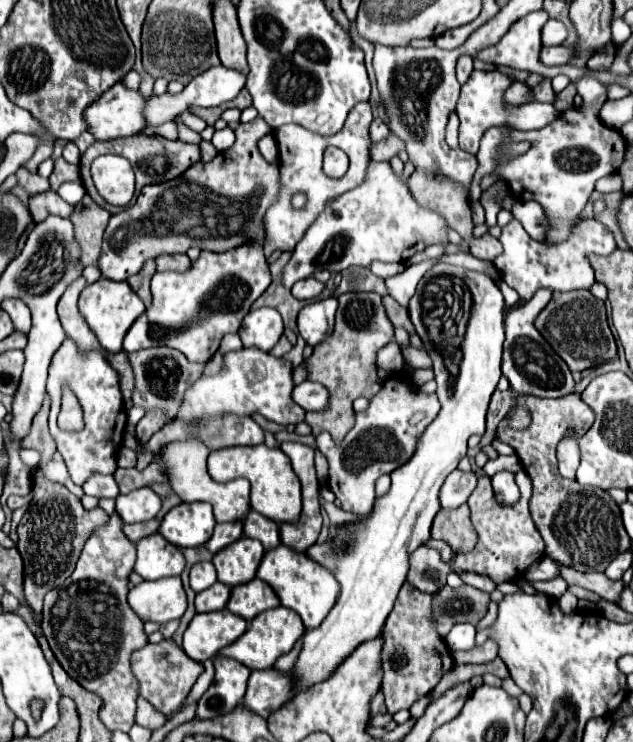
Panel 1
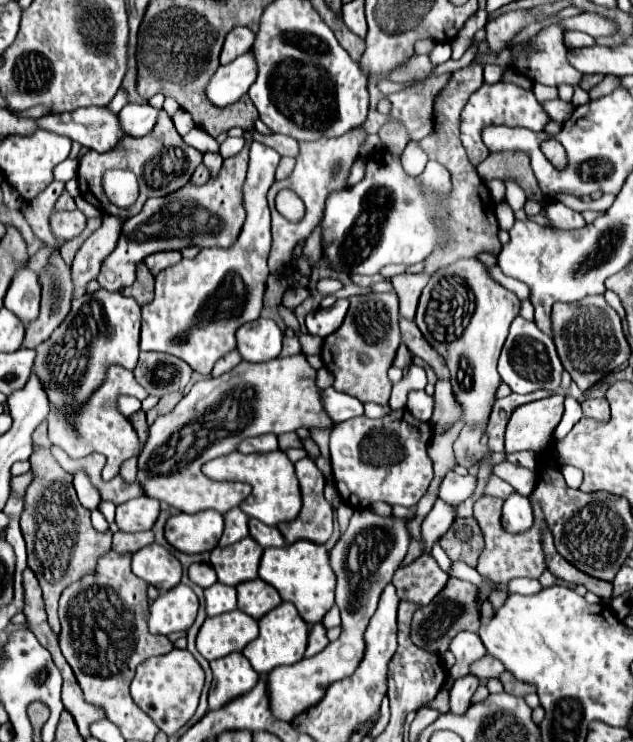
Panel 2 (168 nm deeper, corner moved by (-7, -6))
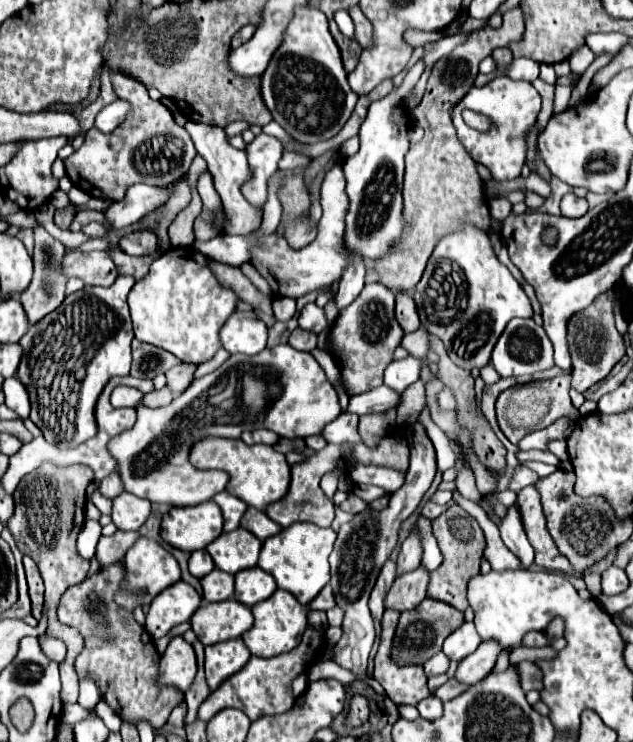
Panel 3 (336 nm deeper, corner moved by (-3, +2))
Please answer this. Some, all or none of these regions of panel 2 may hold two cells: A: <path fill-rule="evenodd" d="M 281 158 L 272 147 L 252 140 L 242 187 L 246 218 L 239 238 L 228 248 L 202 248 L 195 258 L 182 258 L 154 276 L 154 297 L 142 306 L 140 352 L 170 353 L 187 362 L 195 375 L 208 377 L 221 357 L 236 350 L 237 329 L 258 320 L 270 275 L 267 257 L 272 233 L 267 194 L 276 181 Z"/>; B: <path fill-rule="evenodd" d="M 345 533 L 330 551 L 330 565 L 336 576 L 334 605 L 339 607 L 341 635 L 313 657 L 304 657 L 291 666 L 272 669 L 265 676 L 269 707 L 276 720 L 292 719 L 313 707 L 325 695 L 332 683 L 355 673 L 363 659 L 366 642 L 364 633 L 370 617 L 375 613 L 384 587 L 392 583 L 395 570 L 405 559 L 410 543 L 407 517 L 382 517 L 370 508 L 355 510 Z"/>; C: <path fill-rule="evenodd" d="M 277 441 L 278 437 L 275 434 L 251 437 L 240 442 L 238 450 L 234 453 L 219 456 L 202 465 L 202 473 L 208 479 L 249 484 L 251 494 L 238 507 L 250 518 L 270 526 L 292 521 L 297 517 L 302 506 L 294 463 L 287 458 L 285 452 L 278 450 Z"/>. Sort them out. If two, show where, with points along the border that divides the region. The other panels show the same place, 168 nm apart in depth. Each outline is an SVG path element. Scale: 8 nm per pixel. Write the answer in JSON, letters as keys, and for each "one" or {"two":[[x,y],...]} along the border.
{"A":"one","B":"one","C":{"two":[[238,450],[244,453],[277,450]]}}

